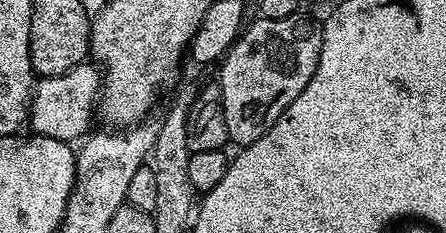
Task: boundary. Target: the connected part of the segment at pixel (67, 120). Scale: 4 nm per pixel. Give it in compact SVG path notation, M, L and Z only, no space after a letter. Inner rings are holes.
M83 63L72 67L72 71L64 71L64 75L43 77L30 95L29 128L34 128L31 130L40 137L77 142L91 132L90 120L95 120L99 96L100 73L93 64Z

